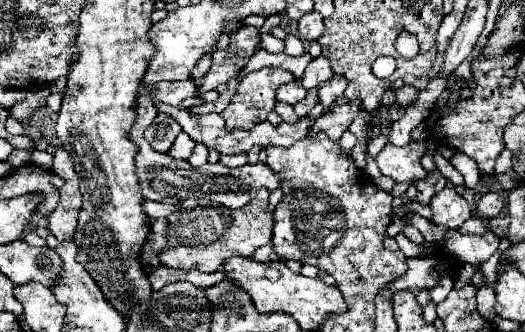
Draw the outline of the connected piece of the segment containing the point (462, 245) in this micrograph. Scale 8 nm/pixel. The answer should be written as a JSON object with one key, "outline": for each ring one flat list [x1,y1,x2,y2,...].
{"outline":[[448,229,444,235,444,249,454,253,462,263,482,265,498,251,500,237,490,230,484,235,460,235,458,231]]}

